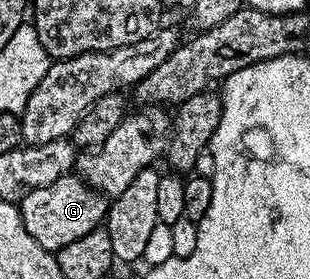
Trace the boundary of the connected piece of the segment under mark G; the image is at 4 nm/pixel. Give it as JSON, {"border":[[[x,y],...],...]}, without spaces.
{"border":[[[69,173],[58,177],[50,185],[34,189],[18,203],[22,225],[26,225],[26,233],[42,245],[42,249],[58,252],[70,241],[78,241],[78,237],[86,237],[86,233],[105,222],[109,200],[85,183],[79,175]]]}

